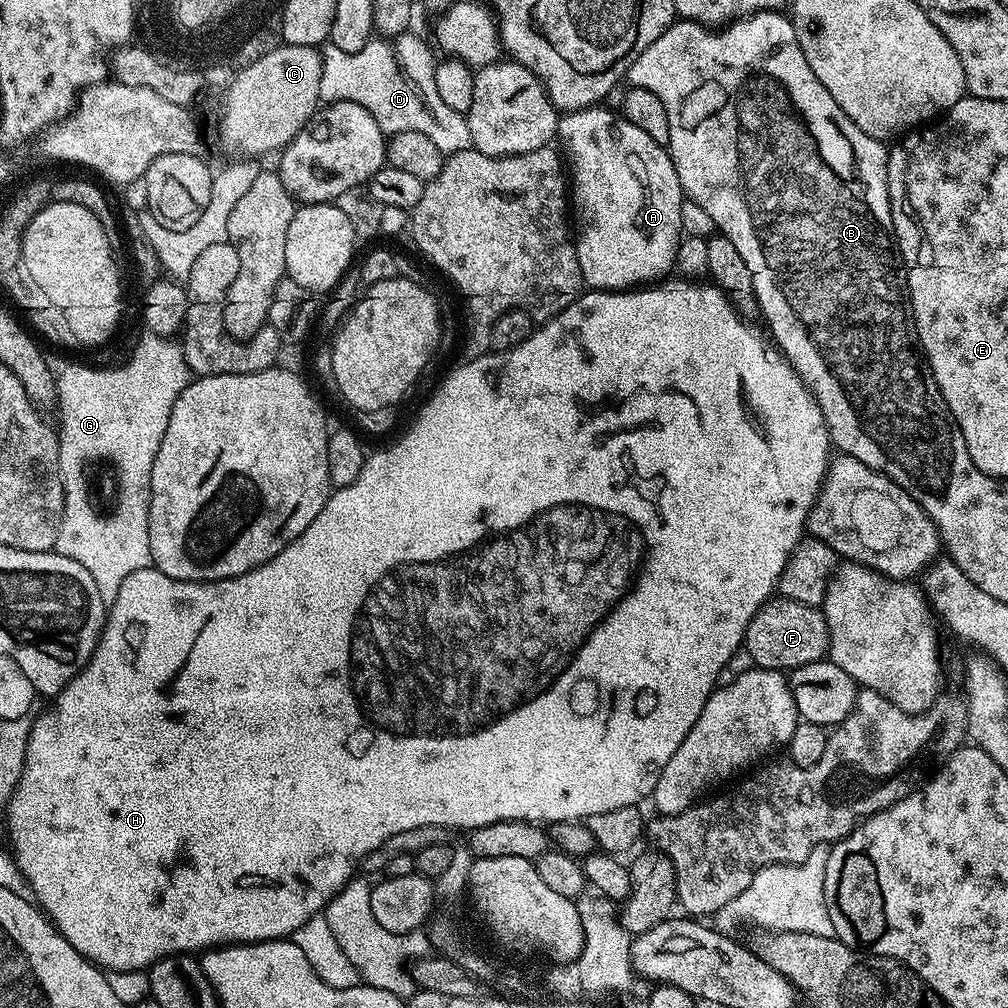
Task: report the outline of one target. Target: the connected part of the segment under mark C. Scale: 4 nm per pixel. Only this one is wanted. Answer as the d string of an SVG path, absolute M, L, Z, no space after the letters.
M281 43L257 61L250 62L232 76L220 100L220 144L228 158L261 158L267 152L279 153L288 147L304 124L321 107L318 82L322 82L321 49Z

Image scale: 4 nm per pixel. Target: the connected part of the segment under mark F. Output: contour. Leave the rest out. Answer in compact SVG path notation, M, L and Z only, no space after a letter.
M770 598L750 618L750 626L746 626L743 651L750 654L753 665L777 670L791 670L798 666L806 666L810 662L818 662L828 656L828 627L824 621L824 613L820 608L811 608L802 602Z

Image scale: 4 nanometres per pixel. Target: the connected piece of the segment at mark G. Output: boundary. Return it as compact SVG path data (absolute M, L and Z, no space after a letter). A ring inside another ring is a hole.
M150 331L143 335L132 352L132 361L121 368L68 364L56 376L64 513L54 550L86 566L108 606L118 598L122 584L132 572L142 572L152 564L148 529L150 474L162 434L166 434L166 422L170 422L170 410L174 410L178 394L194 379L184 361L184 349L175 339ZM87 460L109 460L116 471L120 489L109 516L103 516L92 505L84 477Z

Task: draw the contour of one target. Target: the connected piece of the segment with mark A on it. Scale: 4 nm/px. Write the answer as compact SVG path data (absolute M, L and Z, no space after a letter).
M608 106L563 113L556 125L556 134L567 163L568 160L572 163L570 200L574 212L580 215L580 236L578 232L574 243L582 278L589 289L618 292L659 282L675 269L676 251L682 239L680 211L686 197L667 147L654 142L654 138L638 130L623 114L615 116L604 107Z

